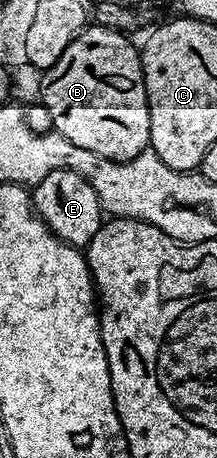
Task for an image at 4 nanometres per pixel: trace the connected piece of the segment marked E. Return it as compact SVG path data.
M58 168L53 170L53 174L45 174L45 178L34 185L31 201L36 214L51 228L51 233L80 250L86 249L99 227L105 223L105 209L97 190L86 176L71 168Z

